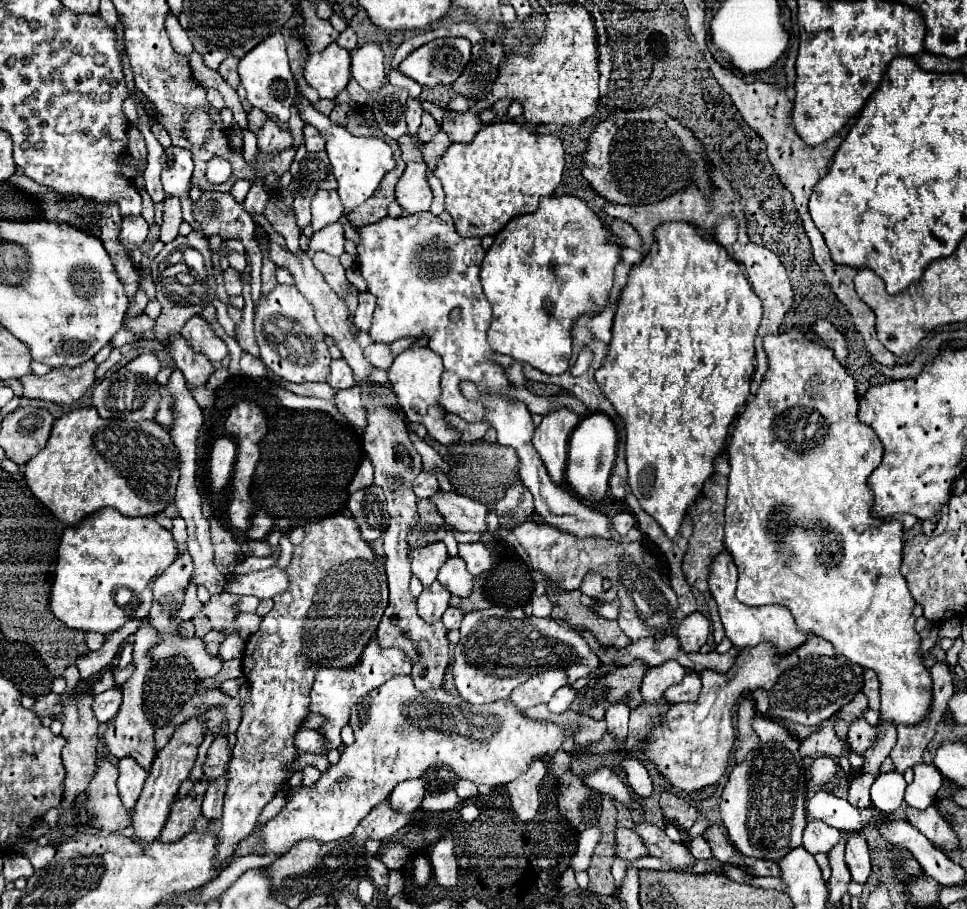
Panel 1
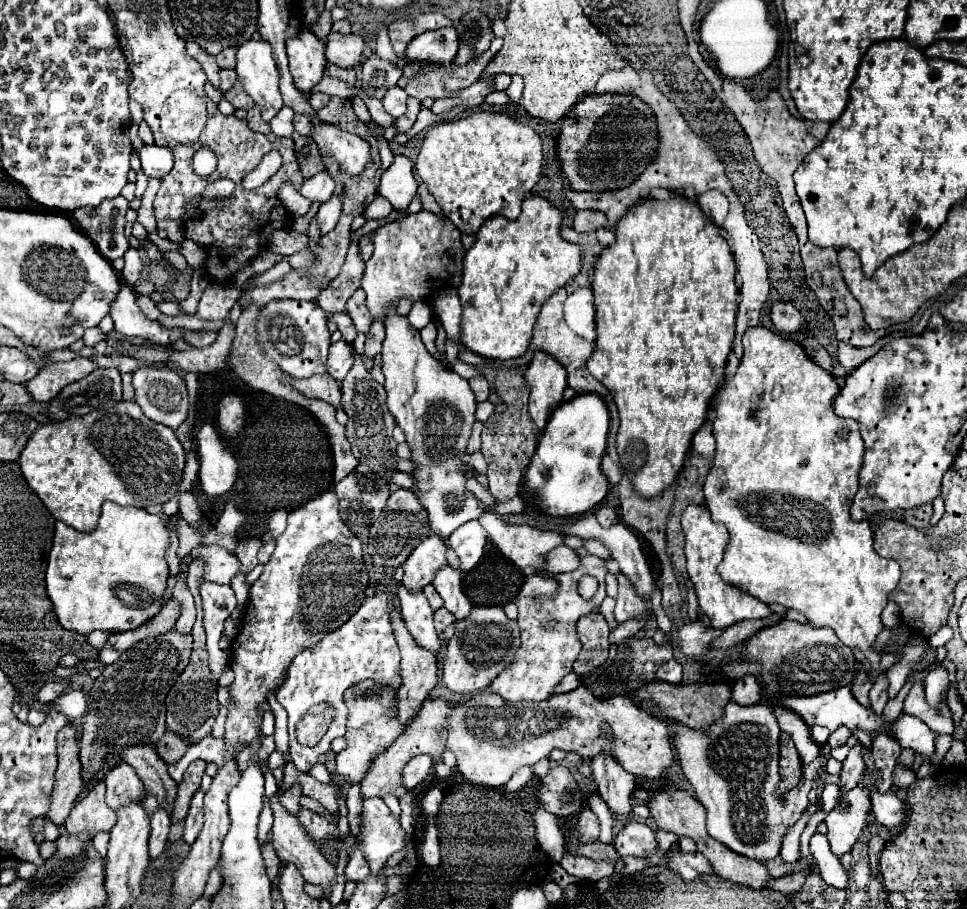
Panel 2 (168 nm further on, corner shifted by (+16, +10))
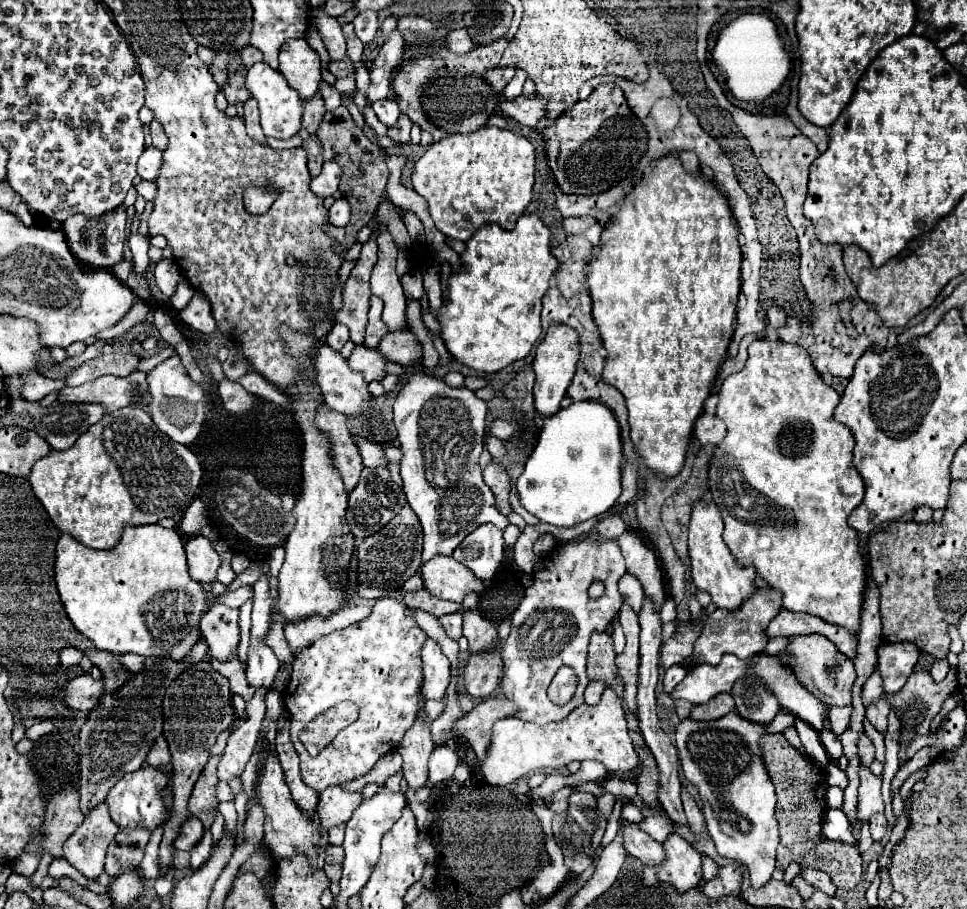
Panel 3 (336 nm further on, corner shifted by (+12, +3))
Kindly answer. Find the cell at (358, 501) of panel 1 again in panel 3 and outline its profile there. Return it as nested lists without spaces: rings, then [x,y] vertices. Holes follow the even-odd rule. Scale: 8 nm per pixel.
[[[364,467],[358,485],[348,495],[348,509],[346,509],[346,521],[350,527],[350,533],[356,539],[366,539],[368,535],[374,535],[384,527],[394,515],[400,513],[400,487],[390,479],[390,471],[384,467]]]

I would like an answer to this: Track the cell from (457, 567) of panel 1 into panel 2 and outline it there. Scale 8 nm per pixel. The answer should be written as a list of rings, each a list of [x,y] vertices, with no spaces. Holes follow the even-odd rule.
[[[446,566],[442,568],[432,586],[436,588],[436,592],[442,596],[444,600],[444,608],[448,612],[452,612],[454,620],[464,620],[468,618],[468,614],[472,612],[472,604],[470,600],[464,596],[462,592],[462,586],[460,586],[460,572],[454,570],[452,566]]]

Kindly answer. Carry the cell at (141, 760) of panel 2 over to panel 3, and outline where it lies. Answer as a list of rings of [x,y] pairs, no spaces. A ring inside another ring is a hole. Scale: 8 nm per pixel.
[[[188,817],[188,819],[184,821],[184,825],[180,827],[180,835],[176,837],[174,847],[176,847],[176,849],[182,849],[182,851],[190,851],[190,849],[200,841],[202,831],[204,831],[202,821],[196,819],[196,817]]]

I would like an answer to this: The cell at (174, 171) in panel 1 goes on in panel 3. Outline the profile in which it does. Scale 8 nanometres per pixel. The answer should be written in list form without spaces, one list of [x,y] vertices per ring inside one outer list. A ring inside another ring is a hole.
[[[146,147],[142,157],[138,159],[138,175],[142,179],[154,181],[160,175],[160,167],[162,167],[162,151],[156,147]]]

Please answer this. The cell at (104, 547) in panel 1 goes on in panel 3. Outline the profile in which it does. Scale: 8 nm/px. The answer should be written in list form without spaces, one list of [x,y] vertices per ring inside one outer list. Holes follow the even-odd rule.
[[[126,525],[122,537],[112,549],[90,549],[70,535],[62,535],[56,545],[56,587],[72,625],[98,649],[112,653],[168,655],[170,659],[188,657],[192,645],[200,639],[200,617],[208,609],[208,595],[200,583],[192,581],[186,567],[182,537],[176,529],[162,525]]]

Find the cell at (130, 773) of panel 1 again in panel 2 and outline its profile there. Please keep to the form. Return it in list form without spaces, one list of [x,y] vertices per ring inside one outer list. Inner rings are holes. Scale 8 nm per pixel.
[[[120,764],[106,774],[106,804],[118,810],[124,804],[144,800],[146,792],[130,764]]]

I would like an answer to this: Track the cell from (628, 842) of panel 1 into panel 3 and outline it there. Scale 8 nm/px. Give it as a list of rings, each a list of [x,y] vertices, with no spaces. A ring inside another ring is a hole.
[[[670,835],[664,841],[666,859],[660,865],[654,865],[656,877],[660,881],[672,883],[678,891],[688,891],[692,887],[698,887],[702,879],[700,871],[700,853],[692,849],[680,835]]]

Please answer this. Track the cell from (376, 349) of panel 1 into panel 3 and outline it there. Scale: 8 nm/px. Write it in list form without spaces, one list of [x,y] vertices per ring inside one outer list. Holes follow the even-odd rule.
[[[410,331],[404,333],[386,333],[378,345],[378,351],[394,363],[406,365],[410,361],[416,361],[422,355],[422,347]]]

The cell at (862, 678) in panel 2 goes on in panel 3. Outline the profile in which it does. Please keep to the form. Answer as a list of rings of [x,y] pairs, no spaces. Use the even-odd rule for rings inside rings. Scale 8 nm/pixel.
[[[880,697],[878,701],[870,703],[866,707],[866,719],[878,729],[878,731],[886,731],[886,717],[888,717],[888,701],[884,697]]]

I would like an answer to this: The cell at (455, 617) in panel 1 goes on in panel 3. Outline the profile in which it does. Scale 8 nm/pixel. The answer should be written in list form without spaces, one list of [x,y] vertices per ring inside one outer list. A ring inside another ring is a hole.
[[[450,613],[450,615],[442,615],[440,617],[440,625],[444,627],[446,635],[454,641],[458,641],[462,637],[462,619],[460,613]]]

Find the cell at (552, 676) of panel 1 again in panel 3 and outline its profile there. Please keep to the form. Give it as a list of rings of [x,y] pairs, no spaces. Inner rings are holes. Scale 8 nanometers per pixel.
[[[586,539],[570,541],[544,559],[544,571],[534,573],[534,585],[526,589],[520,607],[512,615],[512,631],[502,647],[504,673],[500,691],[516,705],[516,717],[534,723],[550,723],[564,719],[572,707],[584,701],[586,677],[586,653],[588,641],[594,631],[604,631],[614,615],[620,611],[622,595],[618,593],[618,579],[626,573],[624,559],[616,541],[588,543]],[[592,581],[602,581],[606,591],[600,599],[588,599],[588,587]],[[568,665],[578,677],[574,697],[566,705],[554,705],[546,689],[556,671]]]

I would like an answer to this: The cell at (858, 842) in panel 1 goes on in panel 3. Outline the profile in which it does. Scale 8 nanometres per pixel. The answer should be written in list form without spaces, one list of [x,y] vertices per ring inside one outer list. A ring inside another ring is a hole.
[[[860,767],[860,789],[858,789],[858,807],[856,807],[856,813],[858,813],[856,817],[858,817],[860,827],[864,823],[868,823],[872,813],[884,811],[880,785],[882,785],[880,777],[876,777],[868,769]]]

